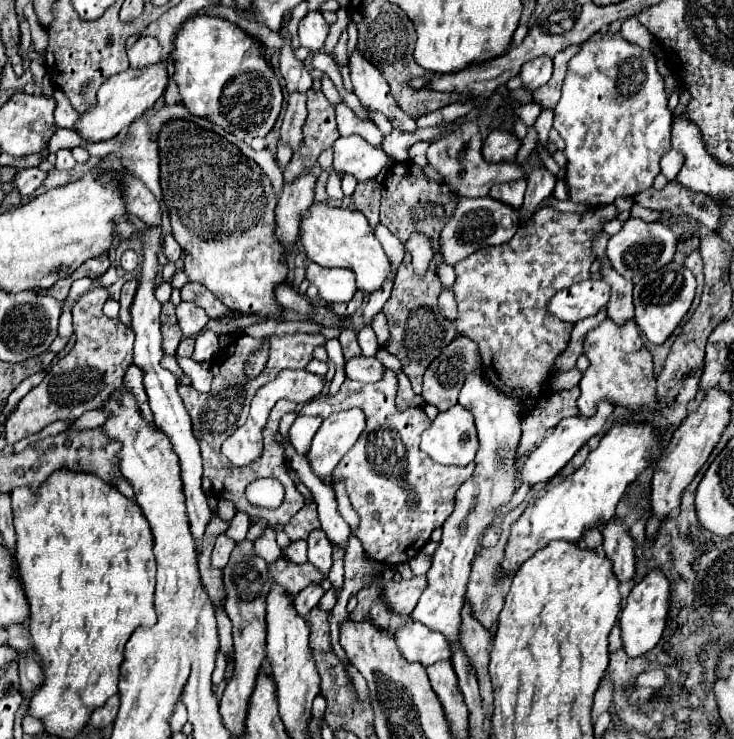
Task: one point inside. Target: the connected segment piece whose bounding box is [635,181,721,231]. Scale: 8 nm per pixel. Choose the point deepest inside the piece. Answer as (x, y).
(678, 200)

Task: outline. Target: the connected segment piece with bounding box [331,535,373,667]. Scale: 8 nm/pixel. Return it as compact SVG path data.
M349 535L347 547L345 547L345 583L339 593L337 605L333 607L333 621L331 621L333 651L347 667L349 667L349 659L347 659L343 647L339 645L339 627L337 625L347 617L343 613L347 613L349 597L355 595L371 577L373 577L373 567L369 563L365 563L365 559L363 559L363 545L359 543L359 539L355 539L355 535Z

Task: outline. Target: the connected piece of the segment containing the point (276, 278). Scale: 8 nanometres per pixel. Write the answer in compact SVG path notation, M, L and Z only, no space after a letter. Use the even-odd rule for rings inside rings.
M189 119L167 121L159 135L159 169L161 169L161 191L167 207L175 241L185 253L185 273L189 281L205 285L229 311L237 313L259 313L277 315L281 307L275 303L273 287L285 281L287 263L283 249L275 239L273 209L277 197L271 189L271 181L255 161L245 157L233 143L215 131L207 131Z

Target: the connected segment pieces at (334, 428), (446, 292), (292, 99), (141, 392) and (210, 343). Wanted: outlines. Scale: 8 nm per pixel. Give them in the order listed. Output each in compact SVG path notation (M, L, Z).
M349 409L327 417L311 441L311 451L307 455L311 471L321 479L327 477L355 445L363 429L365 415L361 409Z
M443 289L443 291L441 291L441 295L439 295L439 311L441 311L447 319L455 321L455 317L457 317L457 303L455 303L455 299L453 299L453 291L451 291L451 289Z
M291 93L287 101L287 109L283 115L283 125L281 125L281 141L291 147L291 151L299 151L303 147L303 135L301 127L307 117L305 109L305 93Z
M131 365L127 369L127 373L125 373L125 381L131 387L131 391L135 393L135 399L139 403L141 415L147 417L149 421L153 421L153 415L151 415L151 409L149 409L149 401L147 401L147 393L145 393L145 387L143 387L143 371L139 371L139 367Z
M203 331L197 335L195 341L195 353L191 355L191 359L195 359L197 363L201 361L211 361L219 351L219 343L217 343L217 335L213 331Z

